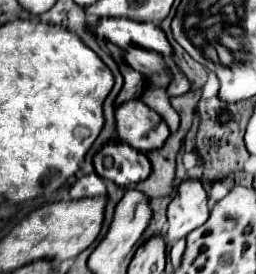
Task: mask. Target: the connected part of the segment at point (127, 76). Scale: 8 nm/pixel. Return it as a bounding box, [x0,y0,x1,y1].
[114,63,146,106]

